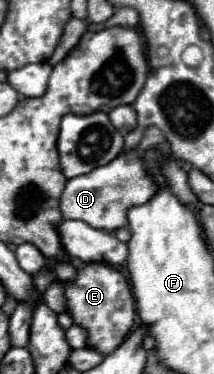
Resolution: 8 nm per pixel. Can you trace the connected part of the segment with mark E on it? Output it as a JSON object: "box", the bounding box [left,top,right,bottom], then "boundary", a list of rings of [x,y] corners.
{"box":[64,262,136,354],"boundary":[[[88,262],[76,272],[72,282],[64,282],[64,298],[66,298],[66,312],[72,316],[74,324],[82,326],[88,332],[88,346],[110,354],[134,326],[136,318],[136,302],[128,280],[120,270],[108,266],[104,262]]]}

